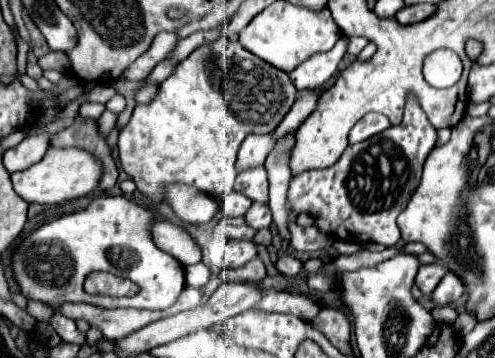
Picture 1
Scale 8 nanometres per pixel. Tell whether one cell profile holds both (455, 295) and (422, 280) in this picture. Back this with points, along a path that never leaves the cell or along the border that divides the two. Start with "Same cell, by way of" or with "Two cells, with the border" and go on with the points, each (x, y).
Two cells, with the border (431, 295), (435, 291), (435, 288), (437, 288), (437, 286), (439, 285), (439, 282), (445, 277), (445, 274), (447, 274), (448, 271)

